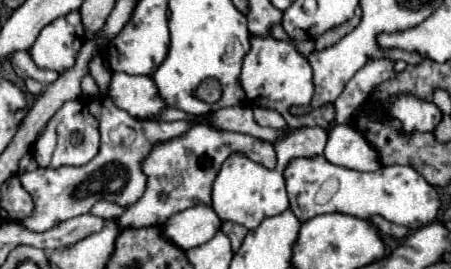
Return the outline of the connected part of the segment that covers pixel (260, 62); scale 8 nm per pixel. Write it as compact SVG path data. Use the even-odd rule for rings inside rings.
M250 36L250 52L244 56L242 72L240 72L240 86L246 94L246 100L254 106L260 108L270 108L276 110L284 116L286 124L290 130L306 128L306 126L322 126L324 130L332 130L336 126L334 122L334 108L322 106L316 108L308 114L298 114L294 108L304 108L310 104L312 94L314 94L314 80L312 80L312 70L310 62L306 56L302 56L292 40L276 40L274 36Z

